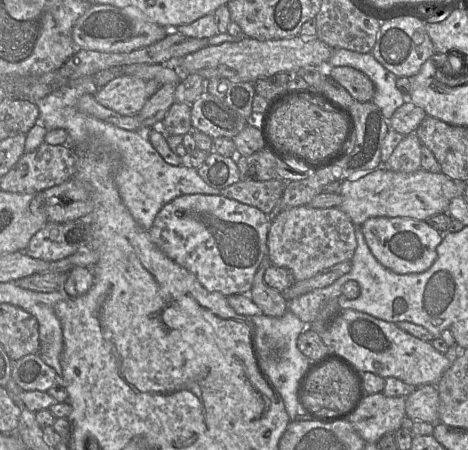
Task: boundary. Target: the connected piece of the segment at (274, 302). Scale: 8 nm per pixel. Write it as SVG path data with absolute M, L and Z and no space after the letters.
M267 247L267 256L264 257L264 259L262 260L260 266L258 267L254 275L253 284L248 295L250 296L252 301L261 308L261 314L264 314L270 317L281 317L288 310L288 303L281 292L279 292L276 289L268 287L264 283L264 273L265 273L265 270L270 265L272 264L268 257L268 247Z

